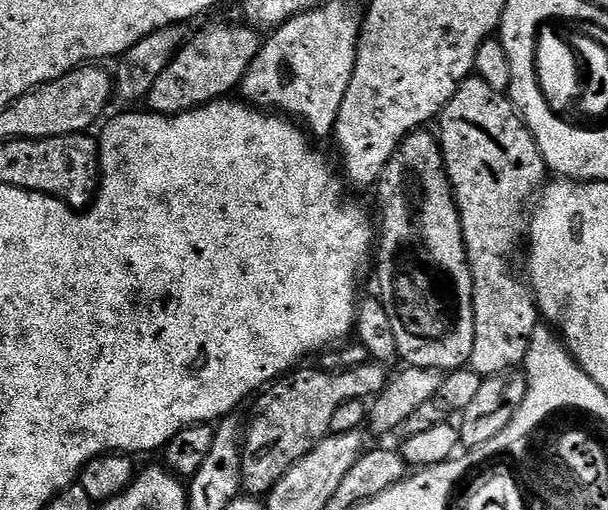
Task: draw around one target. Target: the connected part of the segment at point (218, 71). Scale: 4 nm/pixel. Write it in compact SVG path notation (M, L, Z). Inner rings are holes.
M215 24L204 32L199 32L195 37L188 39L183 47L175 53L171 65L162 72L153 82L153 86L147 91L145 104L150 111L159 112L162 116L177 116L180 112L186 112L188 108L197 108L200 104L208 104L211 100L218 100L240 87L243 76L249 70L253 58L257 58L261 47L261 36L256 29L250 26L234 28L231 24Z

